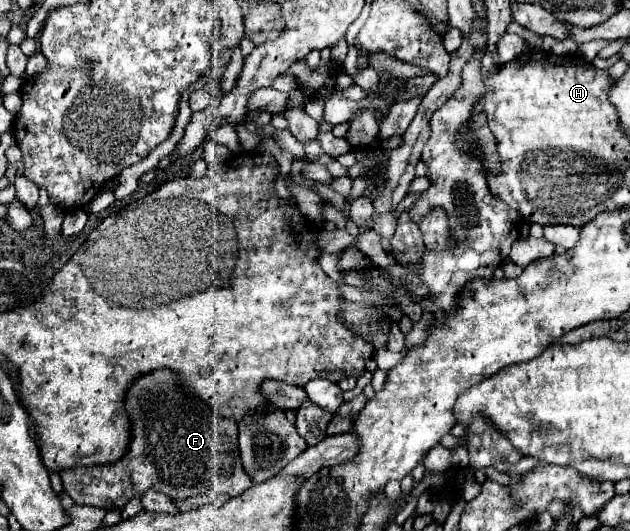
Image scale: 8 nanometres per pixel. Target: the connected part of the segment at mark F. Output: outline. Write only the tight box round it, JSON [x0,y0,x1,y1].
[60,368,254,510]

